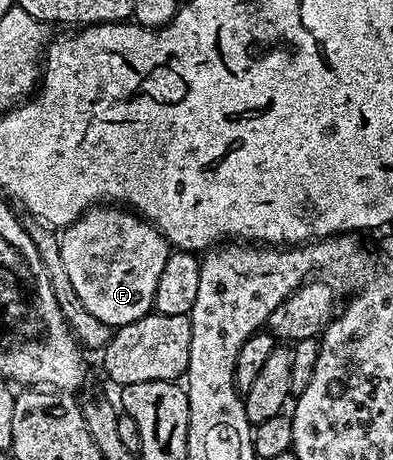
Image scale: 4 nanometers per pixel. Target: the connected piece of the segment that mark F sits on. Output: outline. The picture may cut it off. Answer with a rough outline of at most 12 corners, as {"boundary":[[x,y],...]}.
{"boundary":[[95,204],[60,234],[80,304],[111,328],[154,310],[172,253]]}

